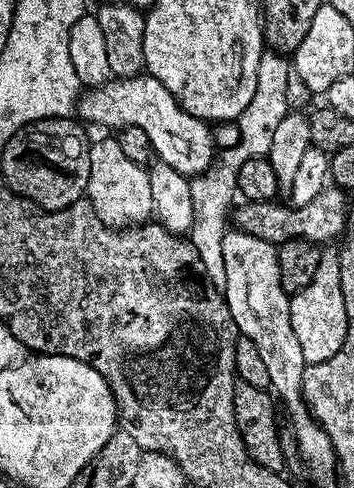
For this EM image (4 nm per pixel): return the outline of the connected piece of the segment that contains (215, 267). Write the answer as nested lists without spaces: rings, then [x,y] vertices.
[[[276,52],[262,53],[259,60],[259,72],[255,76],[255,96],[251,96],[251,104],[243,108],[236,124],[241,133],[241,139],[234,147],[222,149],[216,159],[215,168],[210,168],[203,174],[189,178],[191,188],[191,204],[193,205],[193,229],[191,241],[200,256],[204,277],[210,285],[219,291],[224,291],[227,282],[227,272],[223,259],[223,236],[227,229],[225,217],[230,217],[233,198],[238,197],[237,177],[239,168],[248,158],[263,158],[271,148],[271,139],[275,137],[275,128],[285,114],[290,113],[289,78],[291,82],[291,62],[284,54]]]

